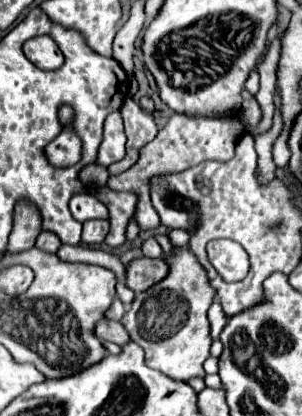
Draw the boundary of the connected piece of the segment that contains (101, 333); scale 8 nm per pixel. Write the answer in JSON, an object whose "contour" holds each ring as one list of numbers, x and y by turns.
{"contour":[[102,319,100,323,96,323,94,331,96,331,98,339,112,341,112,343,118,343,118,345,124,345,130,339,124,325,120,321,112,321,112,319]]}

